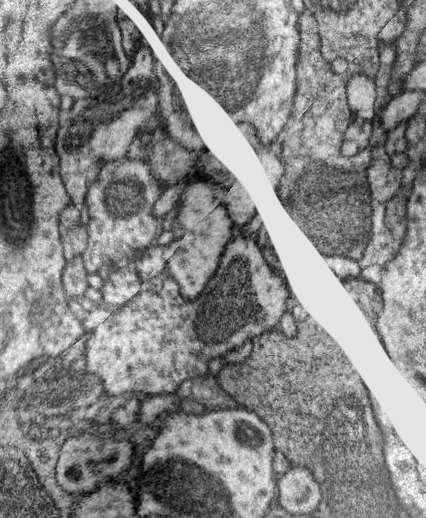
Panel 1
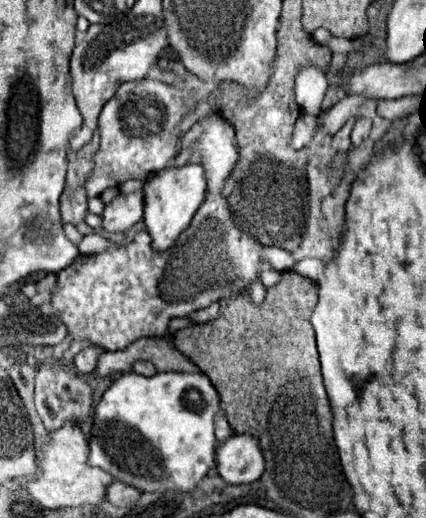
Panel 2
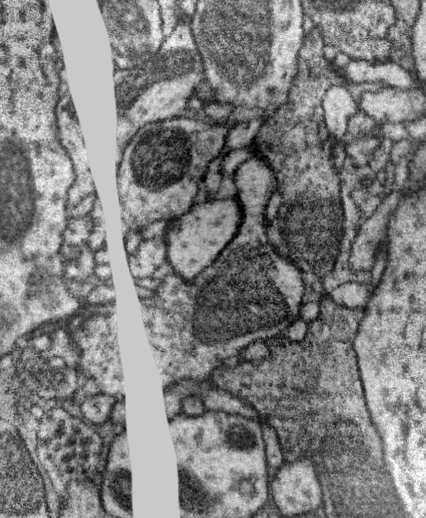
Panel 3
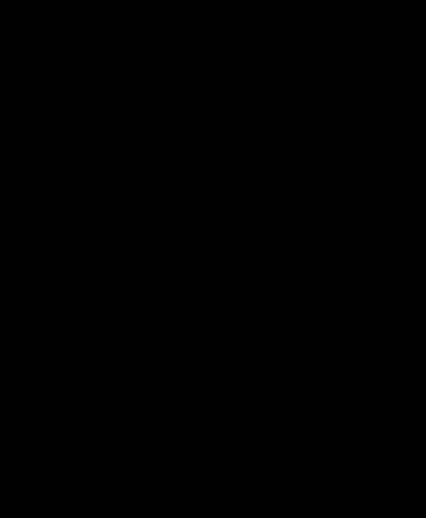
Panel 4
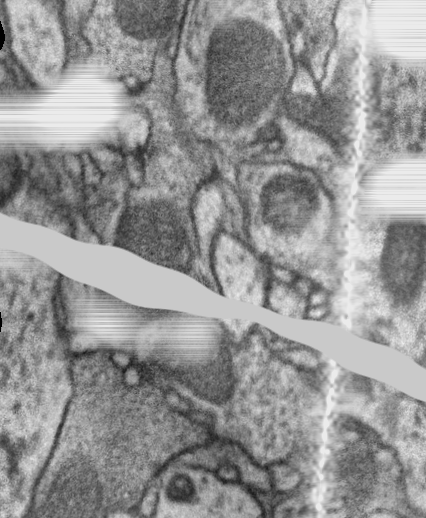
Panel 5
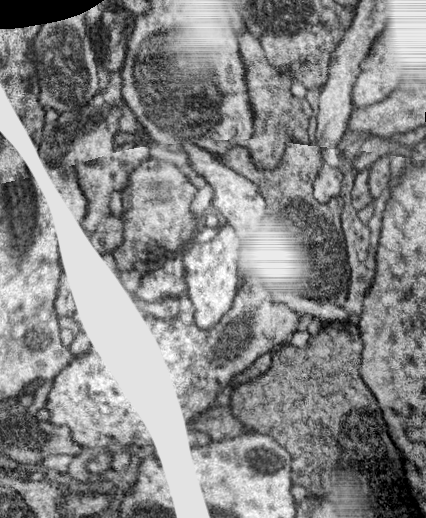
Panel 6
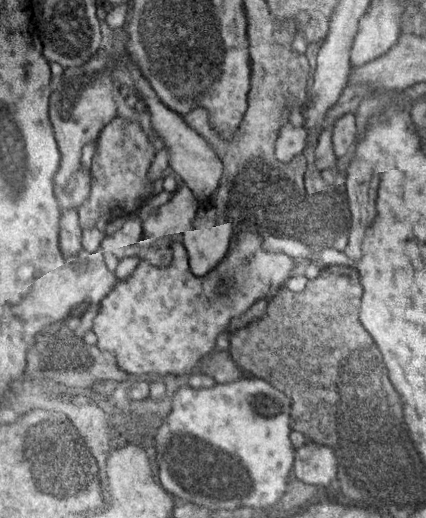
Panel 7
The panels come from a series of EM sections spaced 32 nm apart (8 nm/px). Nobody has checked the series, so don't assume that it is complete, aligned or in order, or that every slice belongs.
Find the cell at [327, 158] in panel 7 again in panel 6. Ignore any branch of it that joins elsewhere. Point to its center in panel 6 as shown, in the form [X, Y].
[360, 194]

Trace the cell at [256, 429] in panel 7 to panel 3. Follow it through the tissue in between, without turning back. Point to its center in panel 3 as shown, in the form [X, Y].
[209, 470]

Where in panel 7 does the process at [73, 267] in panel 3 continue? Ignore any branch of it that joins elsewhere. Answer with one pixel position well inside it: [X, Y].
[69, 235]

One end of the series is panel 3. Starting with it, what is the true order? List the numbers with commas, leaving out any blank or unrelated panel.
3, 5, 2, 1, 6, 7

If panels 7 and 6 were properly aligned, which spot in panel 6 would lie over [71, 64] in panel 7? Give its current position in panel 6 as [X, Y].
[67, 109]

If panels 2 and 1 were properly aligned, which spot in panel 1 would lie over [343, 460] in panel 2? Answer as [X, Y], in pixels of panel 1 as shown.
[394, 485]

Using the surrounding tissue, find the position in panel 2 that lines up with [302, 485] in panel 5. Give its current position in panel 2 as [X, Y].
[73, 364]

